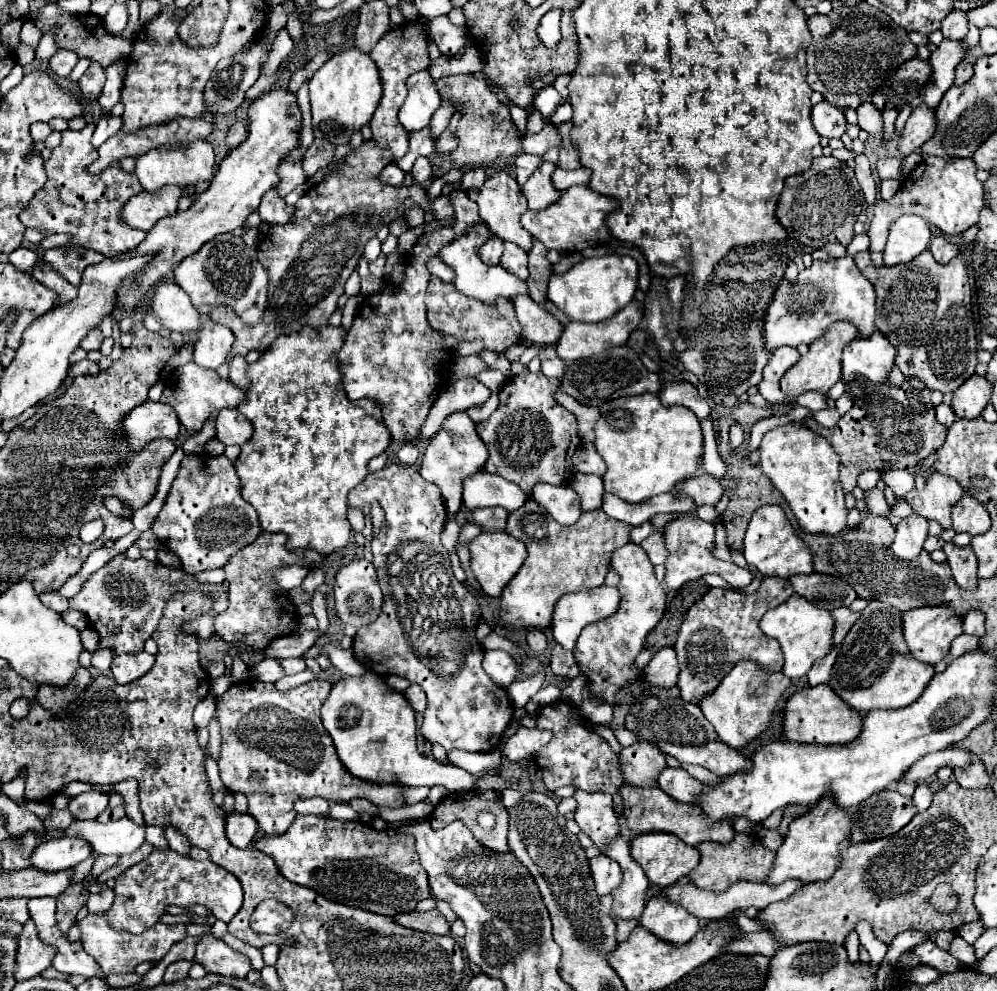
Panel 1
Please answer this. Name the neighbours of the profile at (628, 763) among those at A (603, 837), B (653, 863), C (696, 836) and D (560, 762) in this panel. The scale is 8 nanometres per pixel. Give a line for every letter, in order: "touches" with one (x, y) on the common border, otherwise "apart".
A: apart
B: apart
C: touches (639, 786)
D: touches (620, 769)

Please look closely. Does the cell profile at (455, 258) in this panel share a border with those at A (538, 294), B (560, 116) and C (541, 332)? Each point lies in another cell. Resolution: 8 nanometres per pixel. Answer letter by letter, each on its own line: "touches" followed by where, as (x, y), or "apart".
A: touches (527, 287)
B: apart
C: touches (519, 296)

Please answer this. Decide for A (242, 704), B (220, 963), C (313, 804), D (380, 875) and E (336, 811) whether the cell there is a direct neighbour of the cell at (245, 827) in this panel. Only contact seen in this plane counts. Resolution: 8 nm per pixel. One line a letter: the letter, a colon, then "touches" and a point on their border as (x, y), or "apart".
A: touches (255, 821)
B: apart
C: apart
D: touches (254, 839)
E: apart

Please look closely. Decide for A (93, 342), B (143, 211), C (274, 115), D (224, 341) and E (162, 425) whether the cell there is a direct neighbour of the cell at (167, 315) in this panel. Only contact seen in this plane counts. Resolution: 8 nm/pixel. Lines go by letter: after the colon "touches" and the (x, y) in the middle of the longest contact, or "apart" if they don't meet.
A: apart
B: apart
C: touches (156, 286)
D: touches (201, 327)
E: apart

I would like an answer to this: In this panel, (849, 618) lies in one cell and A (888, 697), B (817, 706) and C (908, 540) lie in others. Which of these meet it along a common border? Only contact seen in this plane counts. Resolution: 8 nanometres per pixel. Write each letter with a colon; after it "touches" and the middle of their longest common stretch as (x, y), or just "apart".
A: touches (850, 629)
B: apart
C: apart

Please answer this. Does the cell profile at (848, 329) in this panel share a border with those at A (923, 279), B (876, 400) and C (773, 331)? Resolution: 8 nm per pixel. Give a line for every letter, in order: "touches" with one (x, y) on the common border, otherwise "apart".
A: apart
B: apart
C: touches (833, 323)

